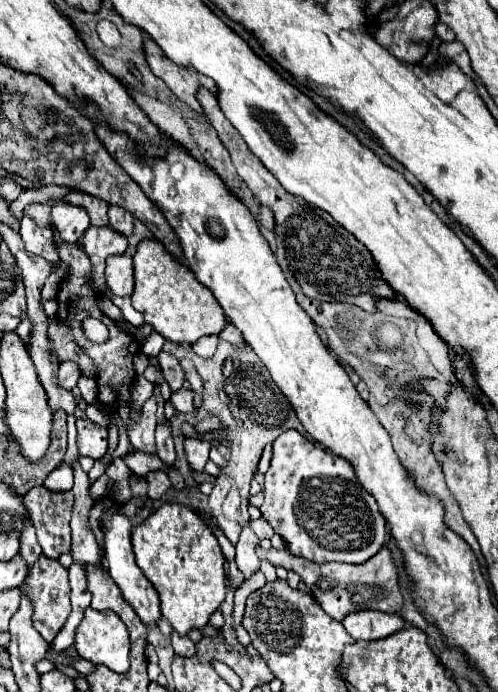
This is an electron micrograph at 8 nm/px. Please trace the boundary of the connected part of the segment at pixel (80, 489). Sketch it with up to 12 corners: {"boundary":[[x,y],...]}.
{"boundary":[[75,463],[71,555],[101,566],[103,551],[89,527],[95,501],[87,473]]}

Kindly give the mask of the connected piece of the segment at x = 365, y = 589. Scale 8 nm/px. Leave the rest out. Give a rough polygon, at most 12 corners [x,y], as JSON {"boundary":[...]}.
{"boundary":[[255,547],[259,559],[295,571],[337,621],[355,611],[403,607],[385,547],[361,565],[315,565]]}

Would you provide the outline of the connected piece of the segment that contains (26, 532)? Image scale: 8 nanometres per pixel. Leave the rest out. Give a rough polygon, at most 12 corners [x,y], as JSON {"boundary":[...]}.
{"boundary":[[31,521],[21,535],[19,555],[29,567],[41,555]]}

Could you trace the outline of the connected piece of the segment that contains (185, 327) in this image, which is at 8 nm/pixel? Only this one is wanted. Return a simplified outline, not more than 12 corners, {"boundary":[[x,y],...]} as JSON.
{"boundary":[[157,239],[139,243],[133,307],[173,343],[227,317]]}

